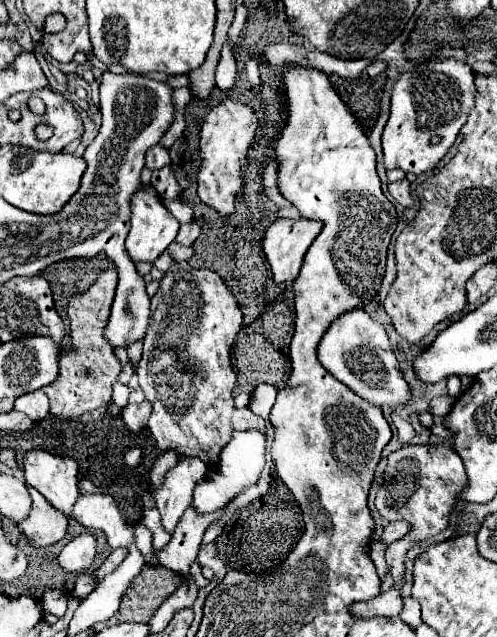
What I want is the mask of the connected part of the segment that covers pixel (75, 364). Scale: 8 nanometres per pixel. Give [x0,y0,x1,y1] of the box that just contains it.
[42,268,122,420]

